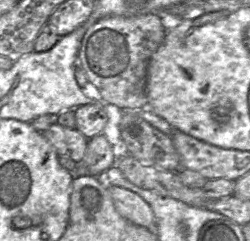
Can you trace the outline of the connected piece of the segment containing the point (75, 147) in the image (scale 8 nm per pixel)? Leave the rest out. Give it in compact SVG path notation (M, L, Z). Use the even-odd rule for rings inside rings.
M55 122L42 134L60 157L68 157L77 164L83 161L89 139L77 129L66 128Z

